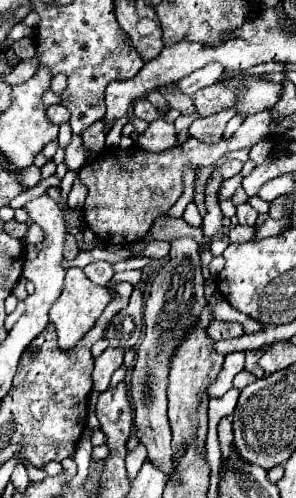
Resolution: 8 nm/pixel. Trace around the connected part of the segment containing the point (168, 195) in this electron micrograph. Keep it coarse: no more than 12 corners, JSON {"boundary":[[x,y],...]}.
{"boundary":[[269,111],[217,143],[93,157],[85,225],[103,245],[141,241],[181,197],[185,165],[213,165],[269,135]]}

